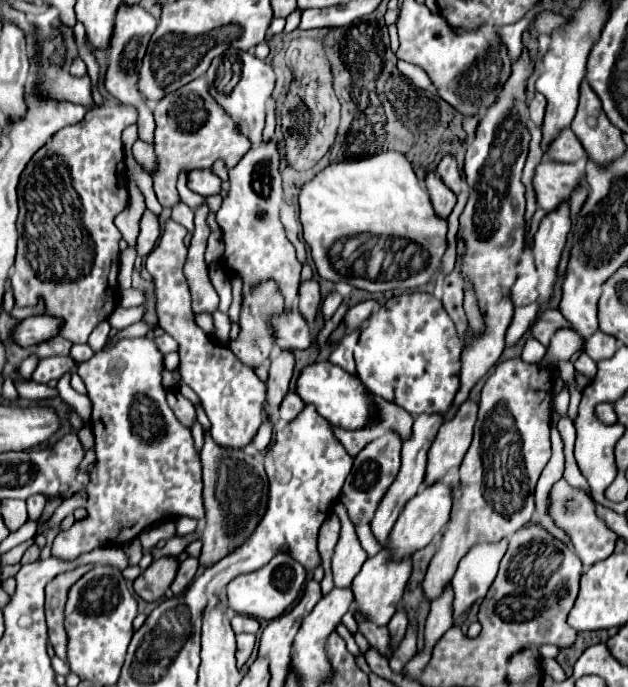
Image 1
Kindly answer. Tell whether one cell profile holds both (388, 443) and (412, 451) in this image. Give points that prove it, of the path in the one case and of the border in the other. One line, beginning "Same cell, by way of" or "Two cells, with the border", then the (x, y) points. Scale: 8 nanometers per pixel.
Two cells, with the border (370, 521), (372, 521), (372, 517), (376, 514), (377, 506), (380, 505), (385, 492), (387, 492), (389, 486), (392, 486), (399, 473), (404, 441)

